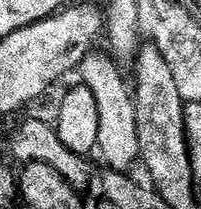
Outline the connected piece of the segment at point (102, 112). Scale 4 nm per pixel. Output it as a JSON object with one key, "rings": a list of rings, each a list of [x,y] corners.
{"rings":[[[93,51],[82,59],[78,70],[79,80],[90,91],[94,91],[94,100],[98,102],[98,143],[96,149],[104,156],[109,170],[128,171],[132,164],[140,161],[138,147],[138,119],[136,118],[136,98],[133,90],[124,82],[125,75],[107,52]]]}

